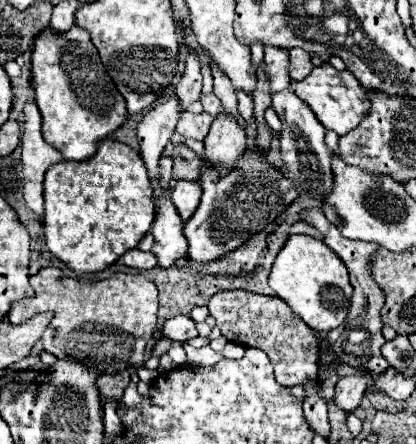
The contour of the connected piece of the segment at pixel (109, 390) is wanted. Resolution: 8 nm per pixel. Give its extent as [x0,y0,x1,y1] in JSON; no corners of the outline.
[96,374,130,408]

